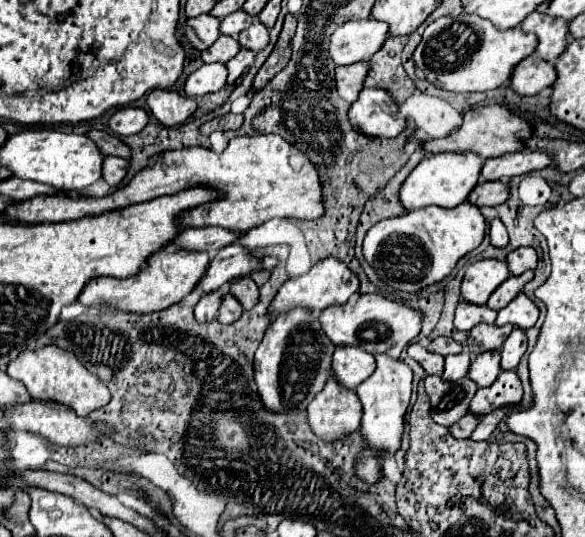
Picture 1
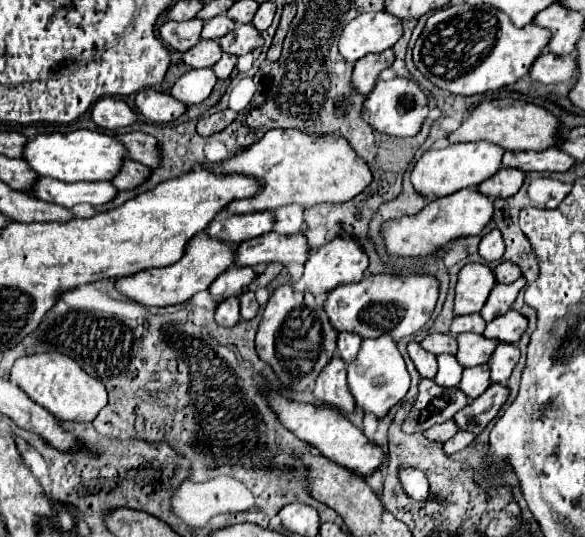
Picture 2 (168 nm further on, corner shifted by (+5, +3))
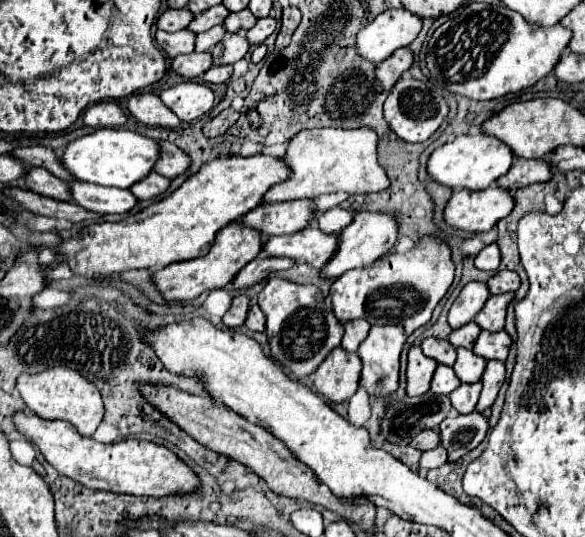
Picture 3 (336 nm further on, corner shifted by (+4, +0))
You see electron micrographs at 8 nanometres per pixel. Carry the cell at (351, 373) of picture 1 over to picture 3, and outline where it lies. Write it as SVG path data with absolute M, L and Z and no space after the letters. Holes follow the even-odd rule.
M353 319L353 323L345 323L345 335L343 335L343 343L341 347L345 351L357 351L361 341L367 337L369 333L369 323L365 323L365 319Z

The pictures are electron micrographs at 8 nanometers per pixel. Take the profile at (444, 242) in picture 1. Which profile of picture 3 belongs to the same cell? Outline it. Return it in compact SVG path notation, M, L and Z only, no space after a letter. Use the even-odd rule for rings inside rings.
M491 185L483 191L461 189L455 191L447 203L445 221L469 233L489 231L499 219L505 219L513 211L513 205L513 195L499 185Z

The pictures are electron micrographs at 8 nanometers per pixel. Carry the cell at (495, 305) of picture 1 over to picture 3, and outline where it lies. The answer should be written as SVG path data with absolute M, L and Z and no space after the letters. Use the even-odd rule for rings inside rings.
M501 293L501 295L491 295L485 303L485 307L477 313L475 323L481 329L487 331L503 331L505 325L505 313L507 313L507 305L513 299L513 293Z

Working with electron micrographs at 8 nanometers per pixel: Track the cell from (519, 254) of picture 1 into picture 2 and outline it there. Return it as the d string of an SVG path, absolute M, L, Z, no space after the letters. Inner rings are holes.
M506 260L506 262L500 262L500 264L496 266L494 274L496 274L496 280L498 280L498 282L512 284L512 282L516 282L516 280L522 276L522 270L520 270L518 264Z

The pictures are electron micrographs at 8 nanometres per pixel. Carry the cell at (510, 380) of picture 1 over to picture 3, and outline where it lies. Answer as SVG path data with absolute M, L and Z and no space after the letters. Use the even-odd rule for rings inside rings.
M469 413L469 415L453 415L439 423L441 447L447 451L447 463L459 461L465 453L475 449L483 437L487 435L487 417L483 413Z

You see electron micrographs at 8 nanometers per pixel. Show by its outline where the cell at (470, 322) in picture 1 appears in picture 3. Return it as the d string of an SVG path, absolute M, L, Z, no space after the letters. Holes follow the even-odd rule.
M469 323L469 325L463 325L461 329L455 329L455 331L451 331L451 335L449 335L449 339L451 339L451 345L455 347L455 349L459 349L459 347L465 347L465 349L473 349L473 345L475 345L475 339L479 337L479 333L481 333L481 327L477 325L477 323Z

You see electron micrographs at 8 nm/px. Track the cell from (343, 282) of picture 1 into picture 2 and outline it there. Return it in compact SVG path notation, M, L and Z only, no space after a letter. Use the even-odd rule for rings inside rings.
M332 240L324 244L320 250L310 252L306 264L304 264L304 274L300 280L292 282L290 286L296 292L312 292L314 296L326 294L332 288L338 288L340 284L354 284L364 278L364 270L368 268L368 256L362 252L360 244L356 240Z

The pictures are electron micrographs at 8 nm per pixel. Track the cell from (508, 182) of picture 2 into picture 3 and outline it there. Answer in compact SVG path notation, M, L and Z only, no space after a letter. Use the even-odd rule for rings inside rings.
M517 159L517 163L507 171L507 175L497 179L497 185L515 191L533 183L545 183L551 177L553 169L545 159Z

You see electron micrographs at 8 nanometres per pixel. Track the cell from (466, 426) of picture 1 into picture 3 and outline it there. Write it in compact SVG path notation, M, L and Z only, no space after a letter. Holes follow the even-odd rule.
M421 431L421 433L417 433L417 435L411 439L409 445L415 447L415 449L419 449L419 451L435 449L435 447L439 447L439 433L437 433L437 431Z

